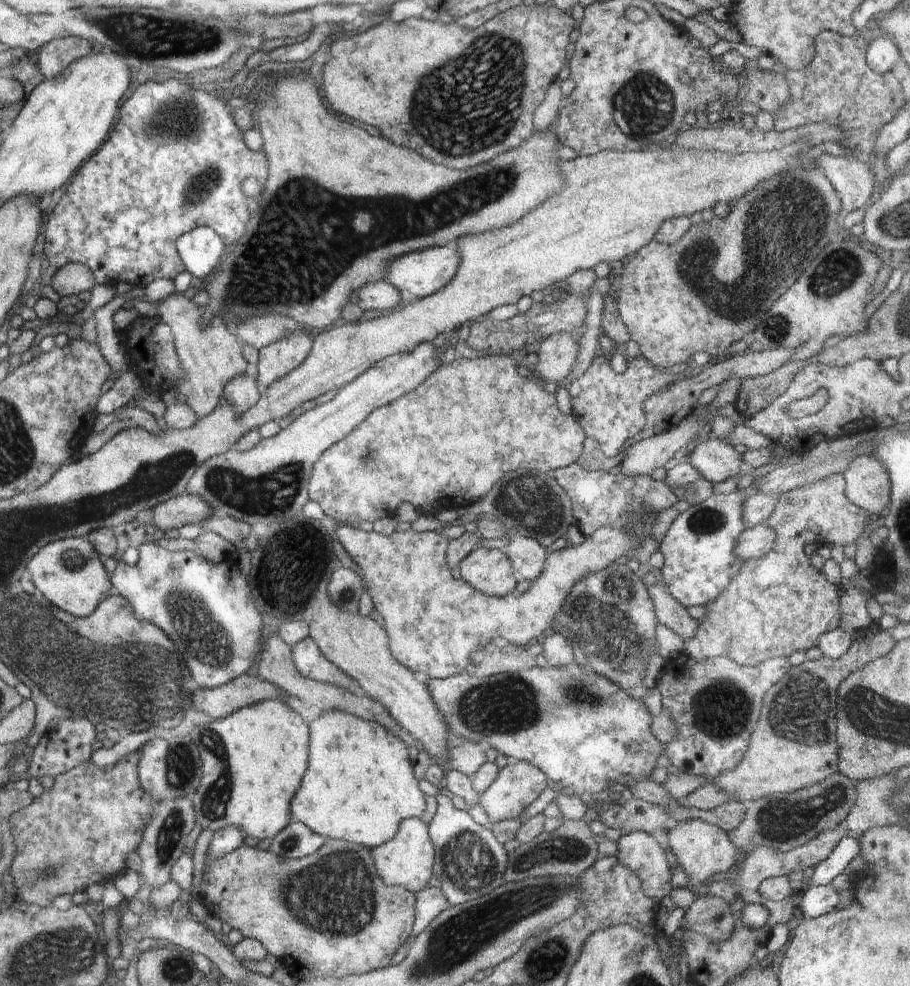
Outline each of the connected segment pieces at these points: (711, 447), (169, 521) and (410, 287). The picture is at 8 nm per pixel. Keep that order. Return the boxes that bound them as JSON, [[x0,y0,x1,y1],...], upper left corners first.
[[688,435,745,483],[153,494,212,530],[384,241,460,299]]

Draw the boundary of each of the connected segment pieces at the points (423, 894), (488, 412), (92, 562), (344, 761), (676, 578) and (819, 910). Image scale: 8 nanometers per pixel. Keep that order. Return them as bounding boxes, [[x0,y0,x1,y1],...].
[[411,885,449,937],[308,355,586,526],[27,537,110,617],[290,710,426,849],[660,489,746,609],[798,883,840,919]]

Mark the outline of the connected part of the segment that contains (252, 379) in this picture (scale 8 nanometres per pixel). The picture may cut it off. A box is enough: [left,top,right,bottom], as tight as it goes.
[222,372,261,418]

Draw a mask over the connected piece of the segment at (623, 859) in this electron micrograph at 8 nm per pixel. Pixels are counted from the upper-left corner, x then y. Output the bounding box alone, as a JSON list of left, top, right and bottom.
[616,831,673,904]

